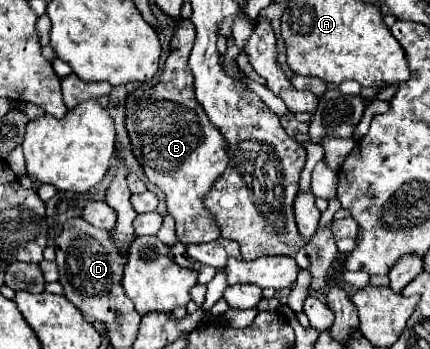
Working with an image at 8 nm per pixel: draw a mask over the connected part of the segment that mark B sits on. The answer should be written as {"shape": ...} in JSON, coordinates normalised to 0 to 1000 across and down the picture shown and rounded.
{"shape":[[[416,83],[398,117],[398,158],[370,238],[347,261],[314,255],[291,295],[309,438],[342,513],[384,553],[388,610],[398,610],[412,639],[412,691],[430,702],[481,696],[509,679],[505,639],[477,599],[472,570],[528,473],[523,398],[477,335],[477,318],[453,284],[449,209],[435,175],[440,146],[440,83]]]}

